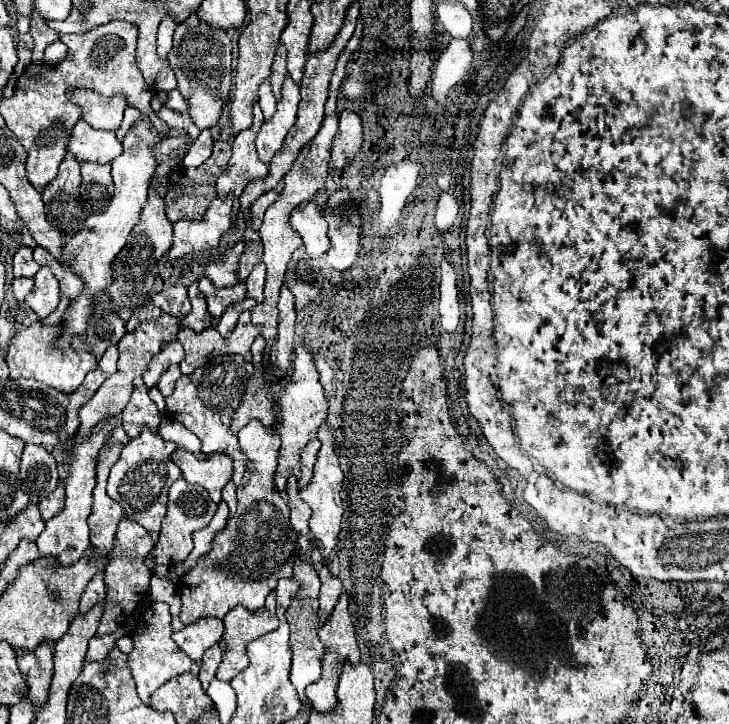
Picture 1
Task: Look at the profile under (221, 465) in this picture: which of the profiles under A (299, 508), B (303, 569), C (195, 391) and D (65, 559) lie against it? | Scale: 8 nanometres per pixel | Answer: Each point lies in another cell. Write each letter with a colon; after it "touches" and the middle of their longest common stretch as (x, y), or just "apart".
A: apart
B: apart
C: touches (229, 457)
D: apart

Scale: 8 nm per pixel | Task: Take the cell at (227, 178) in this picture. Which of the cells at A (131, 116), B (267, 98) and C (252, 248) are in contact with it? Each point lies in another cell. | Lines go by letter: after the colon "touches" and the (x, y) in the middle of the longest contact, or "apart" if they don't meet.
A: apart
B: touches (261, 109)
C: apart

